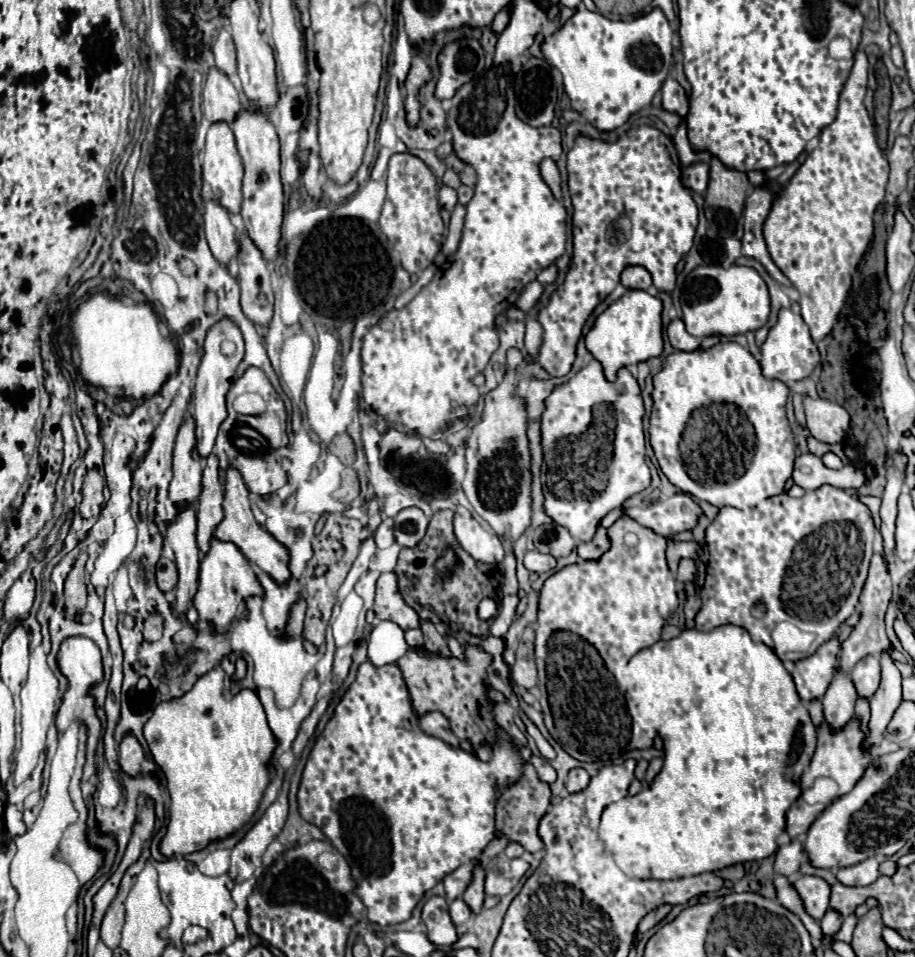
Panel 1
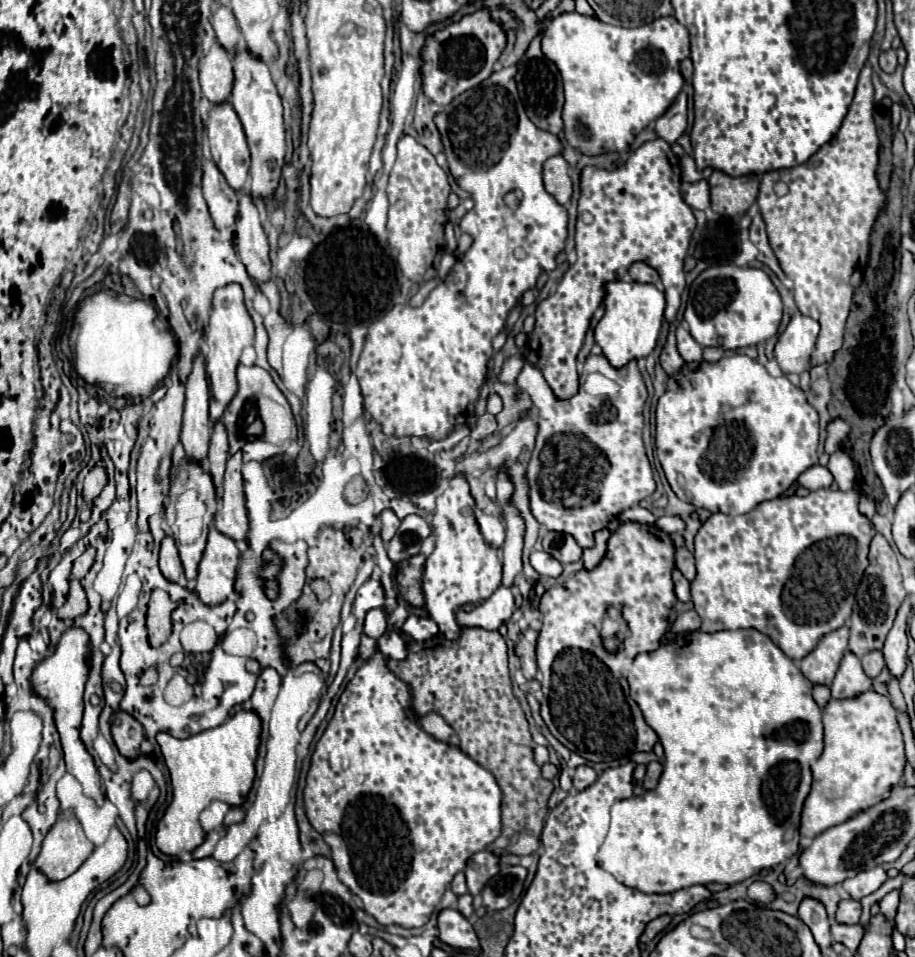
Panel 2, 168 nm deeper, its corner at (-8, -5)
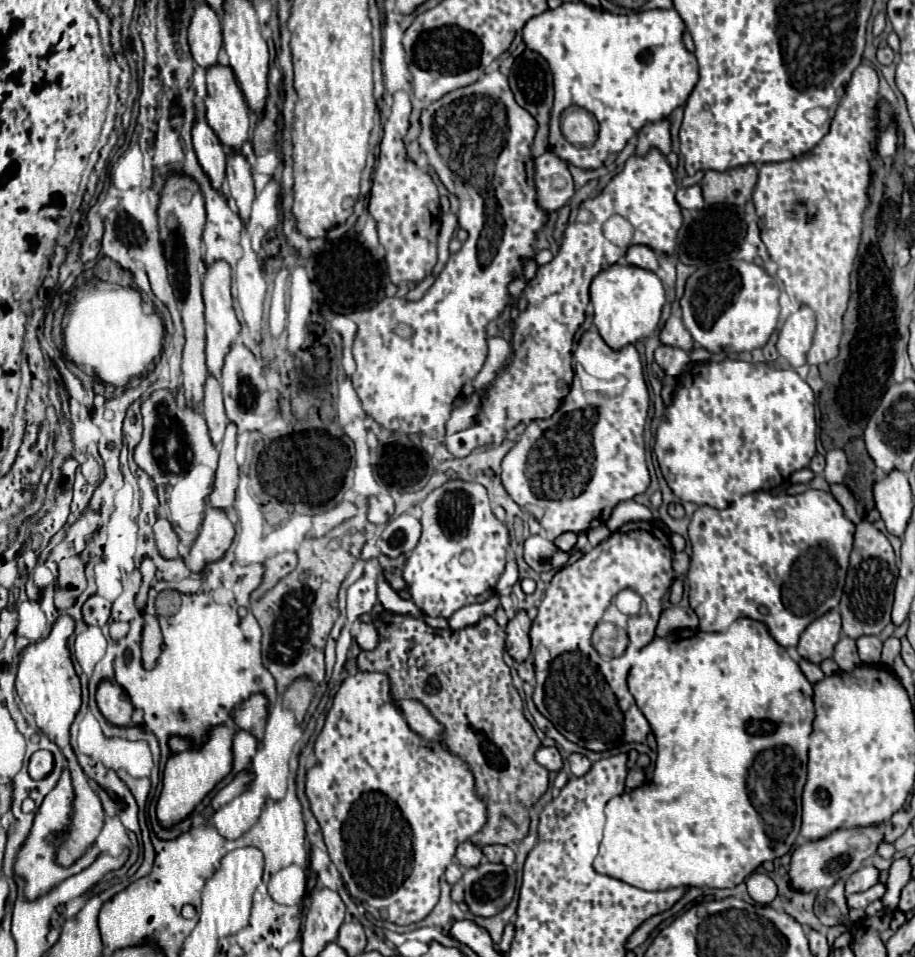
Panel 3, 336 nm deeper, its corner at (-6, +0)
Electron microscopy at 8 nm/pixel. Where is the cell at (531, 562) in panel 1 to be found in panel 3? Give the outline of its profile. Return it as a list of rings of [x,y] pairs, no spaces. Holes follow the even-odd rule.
[[[530,535],[524,541],[524,561],[536,571],[560,571],[568,559],[570,559],[572,551],[560,551],[552,541],[544,539],[542,535]]]

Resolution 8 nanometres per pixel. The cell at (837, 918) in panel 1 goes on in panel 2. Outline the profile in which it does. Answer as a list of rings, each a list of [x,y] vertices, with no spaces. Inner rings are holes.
[[[846,898],[846,900],[840,902],[840,906],[836,910],[836,922],[840,922],[840,924],[858,924],[860,914],[862,914],[860,902],[852,900],[852,898]]]

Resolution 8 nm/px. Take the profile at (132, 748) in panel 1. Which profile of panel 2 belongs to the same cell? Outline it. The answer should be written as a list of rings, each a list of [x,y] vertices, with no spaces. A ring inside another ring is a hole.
[[[118,712],[118,718],[120,718],[120,722],[112,724],[114,744],[124,758],[134,760],[140,756],[140,744],[144,740],[144,728],[140,726],[138,720],[134,720],[126,712]]]

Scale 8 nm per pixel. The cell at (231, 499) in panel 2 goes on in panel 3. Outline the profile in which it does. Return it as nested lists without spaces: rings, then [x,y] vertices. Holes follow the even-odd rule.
[[[228,423],[222,445],[220,445],[220,459],[218,469],[214,475],[214,487],[208,495],[208,503],[212,507],[226,507],[234,503],[234,491],[238,487],[238,465],[234,461],[236,451],[236,425]]]

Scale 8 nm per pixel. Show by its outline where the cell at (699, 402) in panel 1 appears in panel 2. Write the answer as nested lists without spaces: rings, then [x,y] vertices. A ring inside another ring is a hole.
[[[734,354],[734,356],[724,356],[718,362],[692,362],[692,364],[684,364],[680,368],[680,372],[676,372],[674,376],[670,376],[666,380],[666,392],[660,396],[658,400],[658,408],[656,408],[656,454],[658,460],[662,464],[662,470],[674,490],[674,494],[688,502],[694,504],[698,508],[706,508],[710,512],[724,512],[724,514],[748,514],[752,512],[760,502],[778,498],[780,494],[784,494],[794,482],[796,478],[810,466],[814,466],[818,462],[818,414],[816,410],[806,402],[804,392],[798,386],[792,386],[792,382],[786,376],[770,376],[768,370],[752,360],[746,354]]]

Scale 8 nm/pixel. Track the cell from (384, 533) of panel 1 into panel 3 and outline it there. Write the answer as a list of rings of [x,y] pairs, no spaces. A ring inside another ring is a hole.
[[[388,495],[368,497],[368,521],[376,525],[386,525],[388,517],[394,513],[394,501]]]

